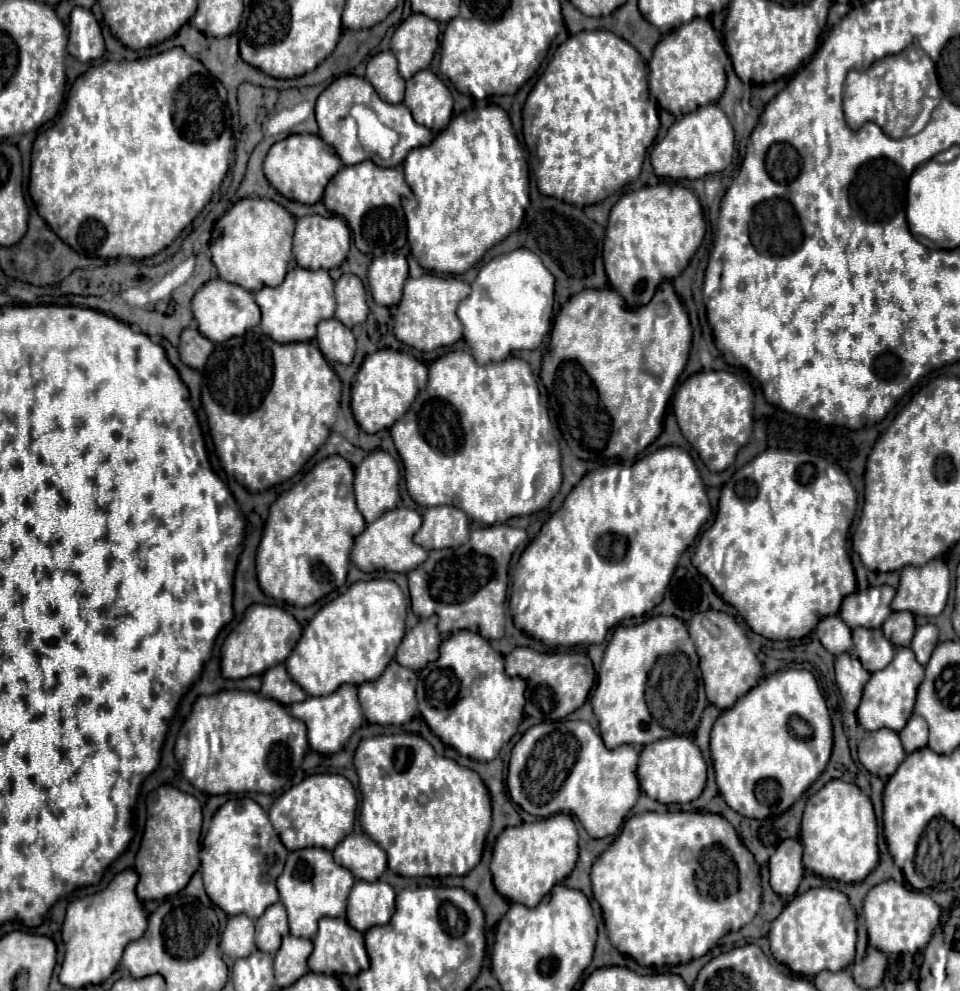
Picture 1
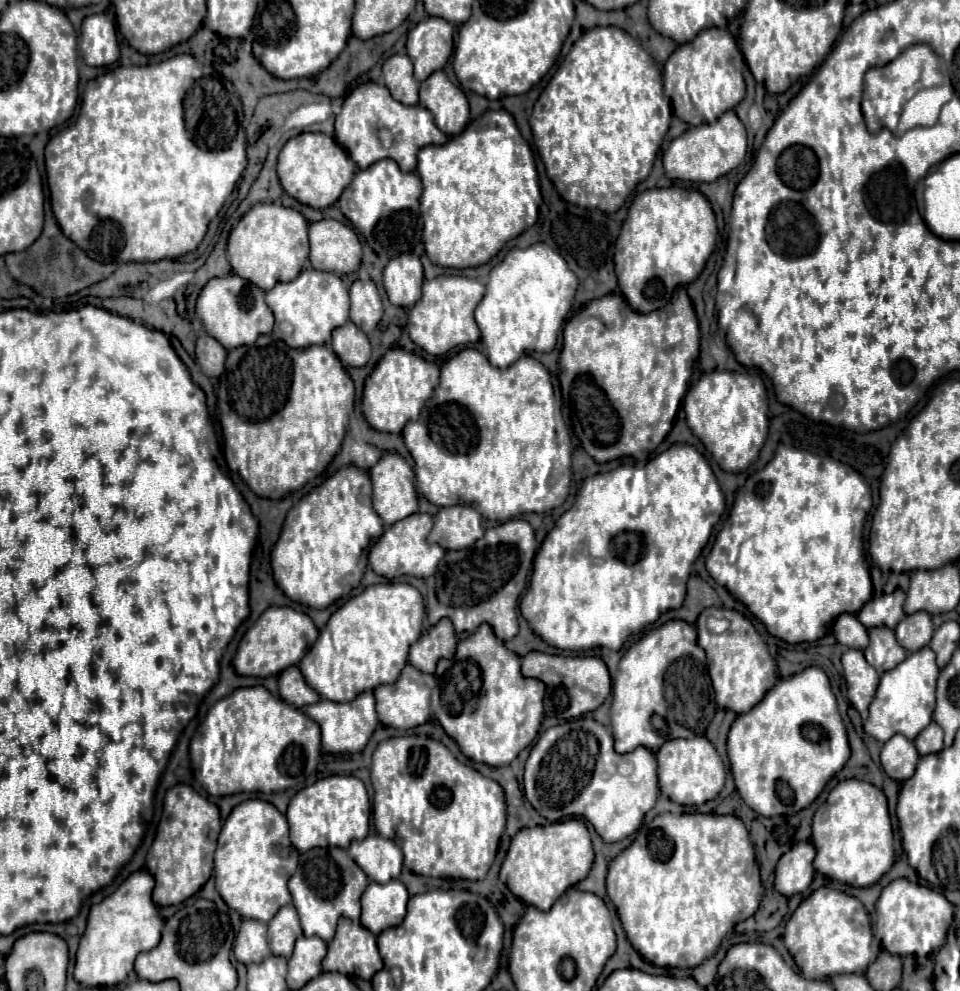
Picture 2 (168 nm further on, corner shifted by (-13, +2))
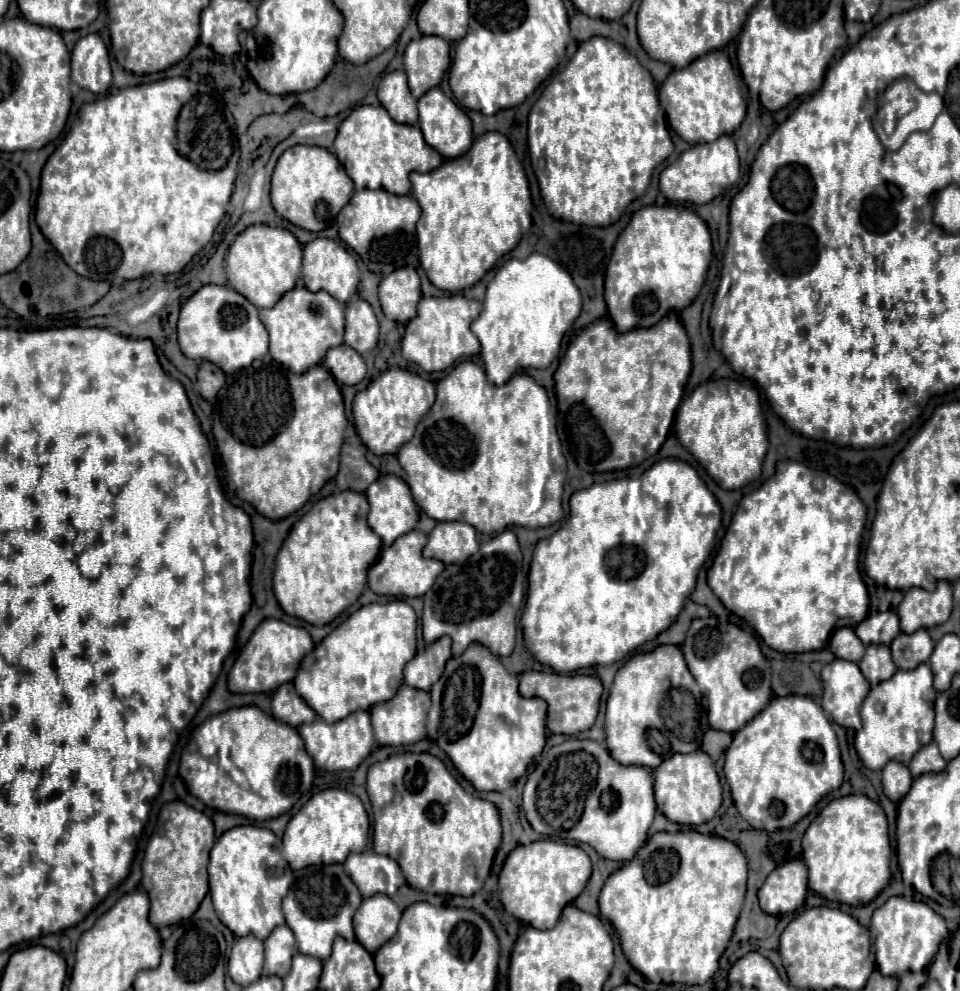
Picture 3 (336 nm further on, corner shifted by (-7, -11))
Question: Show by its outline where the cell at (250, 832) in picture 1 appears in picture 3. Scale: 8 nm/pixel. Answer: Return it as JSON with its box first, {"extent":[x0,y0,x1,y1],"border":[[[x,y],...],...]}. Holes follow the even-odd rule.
{"extent":[208,825,292,939],"border":[[[238,825],[222,833],[210,851],[208,875],[214,911],[236,937],[252,933],[266,939],[276,925],[284,923],[280,905],[290,889],[292,869],[282,855],[282,839],[270,829]]]}

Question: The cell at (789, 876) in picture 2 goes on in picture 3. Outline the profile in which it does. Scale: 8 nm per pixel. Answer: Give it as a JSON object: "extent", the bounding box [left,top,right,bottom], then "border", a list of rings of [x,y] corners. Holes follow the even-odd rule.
{"extent":[758,859,808,917],"border":[[[792,859],[776,867],[758,891],[762,911],[778,917],[798,911],[804,905],[804,897],[808,891],[806,881],[808,869],[802,859]]]}

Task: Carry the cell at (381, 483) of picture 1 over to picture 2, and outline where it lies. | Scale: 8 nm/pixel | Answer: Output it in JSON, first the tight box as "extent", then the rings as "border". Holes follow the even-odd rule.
{"extent":[368,454,418,528],"border":[[[384,454],[368,474],[374,484],[374,510],[386,528],[418,510],[414,470],[400,454]]]}

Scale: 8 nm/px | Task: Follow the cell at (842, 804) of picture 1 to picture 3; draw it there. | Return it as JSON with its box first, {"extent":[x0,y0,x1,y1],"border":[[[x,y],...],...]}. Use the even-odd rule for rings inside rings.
{"extent":[802,795,890,905],"border":[[[846,795],[828,803],[804,833],[802,849],[804,863],[808,865],[808,887],[830,901],[866,905],[890,881],[886,815],[866,795]]]}

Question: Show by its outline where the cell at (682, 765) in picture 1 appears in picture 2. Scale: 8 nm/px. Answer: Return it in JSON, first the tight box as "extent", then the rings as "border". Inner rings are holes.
{"extent":[656,736,726,806],"border":[[[704,736],[694,738],[676,738],[662,744],[656,752],[658,758],[658,778],[660,778],[660,792],[676,804],[682,806],[700,806],[708,800],[714,800],[726,780],[722,758],[718,756],[712,742]]]}

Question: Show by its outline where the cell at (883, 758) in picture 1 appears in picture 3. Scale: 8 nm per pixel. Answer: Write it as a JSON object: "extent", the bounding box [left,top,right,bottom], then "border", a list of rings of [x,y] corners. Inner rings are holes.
{"extent":[882,761,912,803],"border":[[[888,761],[882,769],[882,785],[886,797],[894,803],[900,803],[912,785],[912,775],[908,773],[908,767],[900,761]]]}

